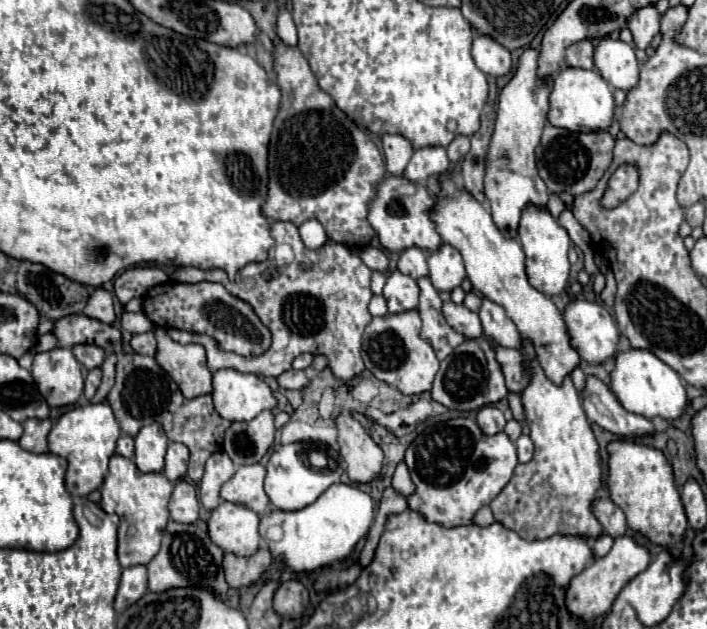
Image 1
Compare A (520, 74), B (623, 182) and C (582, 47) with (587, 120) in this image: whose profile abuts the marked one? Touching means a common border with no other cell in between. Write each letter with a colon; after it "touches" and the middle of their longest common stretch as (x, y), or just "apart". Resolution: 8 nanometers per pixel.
A: touches (548, 101)
B: apart
C: touches (579, 67)

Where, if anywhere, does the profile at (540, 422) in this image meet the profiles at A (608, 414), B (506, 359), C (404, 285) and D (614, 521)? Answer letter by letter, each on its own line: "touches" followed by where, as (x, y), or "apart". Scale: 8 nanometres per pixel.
A: touches (583, 410)
B: touches (524, 371)
C: apart
D: touches (594, 514)

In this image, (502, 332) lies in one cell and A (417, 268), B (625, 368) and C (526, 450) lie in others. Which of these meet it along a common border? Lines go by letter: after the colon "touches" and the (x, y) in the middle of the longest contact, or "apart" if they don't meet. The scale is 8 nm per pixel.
A: apart
B: apart
C: apart

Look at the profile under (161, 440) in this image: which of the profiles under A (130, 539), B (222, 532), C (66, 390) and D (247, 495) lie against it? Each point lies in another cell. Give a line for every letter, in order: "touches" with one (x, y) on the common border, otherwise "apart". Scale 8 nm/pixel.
A: touches (143, 470)
B: apart
C: apart
D: apart

